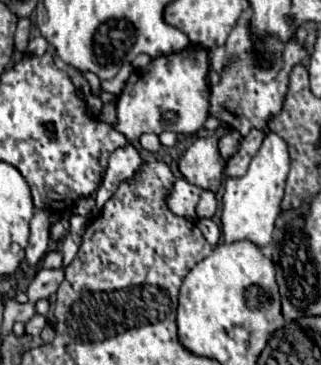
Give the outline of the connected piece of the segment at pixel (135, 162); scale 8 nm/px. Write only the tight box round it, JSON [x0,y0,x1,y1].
[95,143,141,209]

